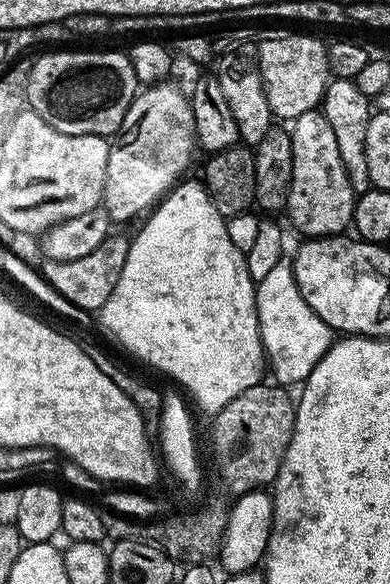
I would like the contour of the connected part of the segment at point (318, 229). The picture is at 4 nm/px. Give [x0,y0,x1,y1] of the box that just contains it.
[286,109,357,238]

